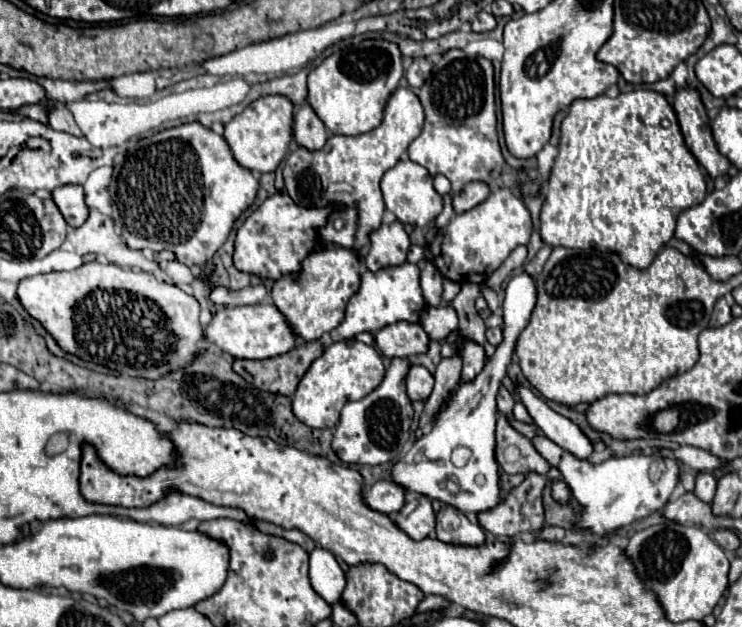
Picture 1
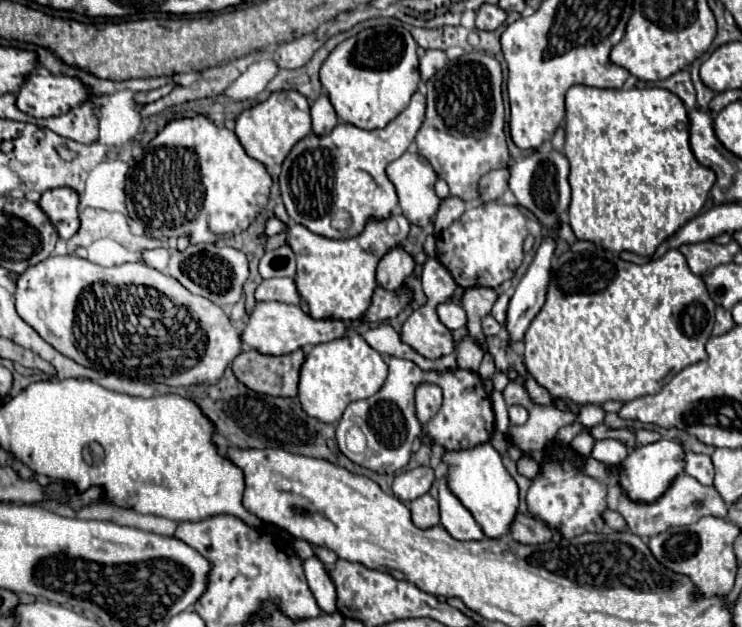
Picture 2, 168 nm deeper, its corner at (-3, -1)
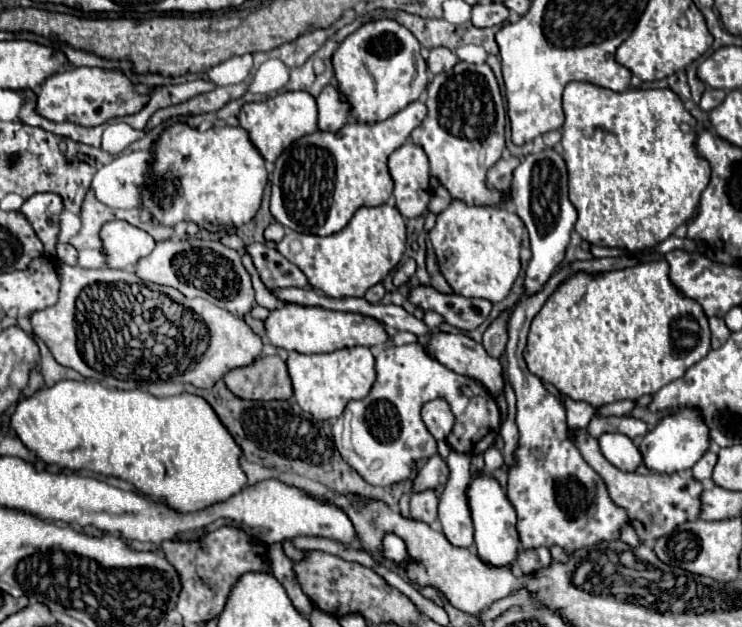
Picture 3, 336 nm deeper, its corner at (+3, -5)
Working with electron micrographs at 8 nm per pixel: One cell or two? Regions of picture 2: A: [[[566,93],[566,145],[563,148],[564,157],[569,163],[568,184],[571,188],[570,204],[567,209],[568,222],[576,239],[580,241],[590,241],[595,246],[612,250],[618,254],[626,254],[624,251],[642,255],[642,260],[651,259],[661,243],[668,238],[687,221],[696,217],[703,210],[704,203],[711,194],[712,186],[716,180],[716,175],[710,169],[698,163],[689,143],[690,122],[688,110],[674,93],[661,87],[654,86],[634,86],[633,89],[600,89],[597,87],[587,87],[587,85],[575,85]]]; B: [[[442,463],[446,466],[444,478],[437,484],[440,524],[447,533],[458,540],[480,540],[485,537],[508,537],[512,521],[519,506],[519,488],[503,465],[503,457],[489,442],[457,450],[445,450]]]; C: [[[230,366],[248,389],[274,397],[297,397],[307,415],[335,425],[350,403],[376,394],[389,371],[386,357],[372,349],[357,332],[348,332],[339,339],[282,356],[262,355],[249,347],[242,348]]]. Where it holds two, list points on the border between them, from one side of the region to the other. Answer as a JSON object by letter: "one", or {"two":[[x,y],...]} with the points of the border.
{"A":"one","B":{"two":[[444,476],[446,486],[472,515],[485,536]]},"C":{"two":[[306,350],[305,359],[299,370],[297,396]]}}

